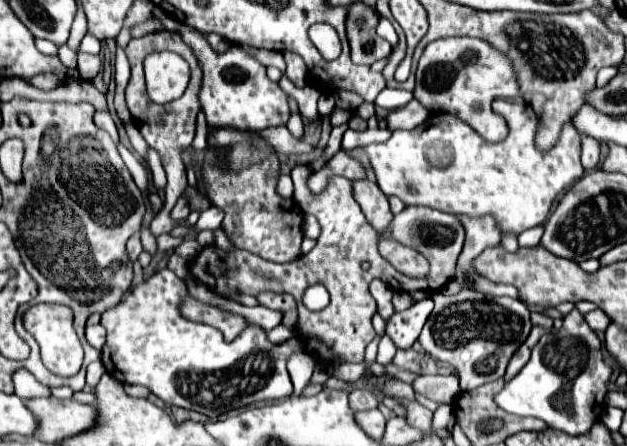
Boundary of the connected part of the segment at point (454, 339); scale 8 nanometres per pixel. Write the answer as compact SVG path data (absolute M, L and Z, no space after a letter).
M462 289L456 295L434 291L434 303L436 307L418 339L422 349L434 359L456 369L462 391L472 391L484 383L504 377L510 357L516 347L526 341L532 329L530 311L524 303L512 297L494 297L472 289Z

